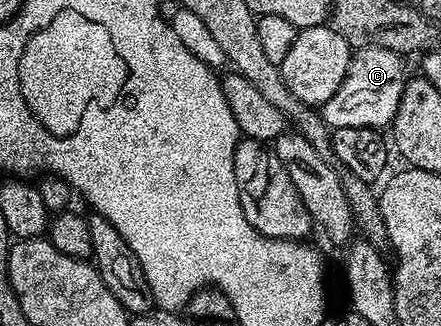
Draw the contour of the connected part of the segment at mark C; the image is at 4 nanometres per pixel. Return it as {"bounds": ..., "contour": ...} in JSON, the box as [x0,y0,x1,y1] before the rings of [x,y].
{"bounds":[322,49,406,131],"contour":[[[362,49],[353,56],[346,77],[334,95],[322,106],[322,116],[329,129],[366,127],[377,131],[391,126],[403,97],[406,77],[401,54],[388,49]]]}

